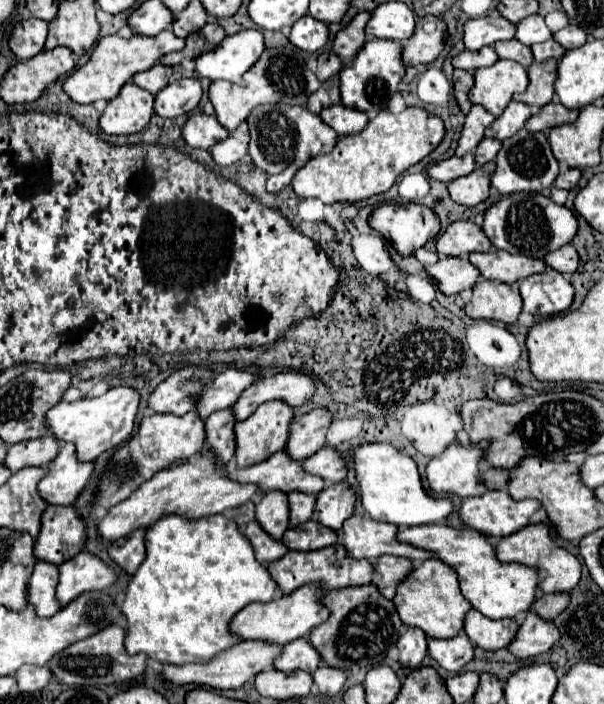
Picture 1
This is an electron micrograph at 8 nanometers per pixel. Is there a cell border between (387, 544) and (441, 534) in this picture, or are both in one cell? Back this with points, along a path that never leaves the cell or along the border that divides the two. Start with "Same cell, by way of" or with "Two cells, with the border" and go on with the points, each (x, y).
Two cells, with the border (399, 530), (397, 534), (399, 542), (402, 542), (403, 544), (410, 544), (411, 546), (416, 546), (421, 550), (432, 552), (434, 554), (434, 557)

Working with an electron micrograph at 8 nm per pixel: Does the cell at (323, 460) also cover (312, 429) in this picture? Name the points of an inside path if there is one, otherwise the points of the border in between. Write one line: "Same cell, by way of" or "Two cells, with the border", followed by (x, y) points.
Two cells, with the border (302, 461), (306, 460), (307, 458), (310, 458), (313, 454), (315, 454), (315, 452), (318, 452), (321, 448), (324, 448), (326, 445)

